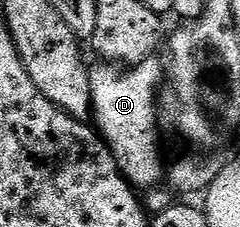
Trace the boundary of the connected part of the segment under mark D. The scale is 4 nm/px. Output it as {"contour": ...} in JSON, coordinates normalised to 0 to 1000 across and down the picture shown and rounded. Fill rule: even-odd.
{"contour":[[[625,260],[579,278],[575,286],[525,300],[508,313],[500,300],[475,295],[450,278],[408,282],[408,304],[396,295],[371,304],[371,379],[379,383],[379,436],[388,458],[379,467],[383,511],[396,520],[404,511],[404,537],[396,537],[400,564],[413,573],[417,599],[429,608],[442,639],[454,643],[463,670],[471,670],[471,696],[488,705],[488,740],[504,753],[504,775],[538,802],[542,819],[558,837],[592,841],[588,833],[621,833],[633,815],[675,811],[679,797],[679,727],[671,744],[671,639],[654,626],[654,533],[663,551],[663,405],[654,410],[654,388],[679,374],[679,286],[654,273],[654,260]]]}

